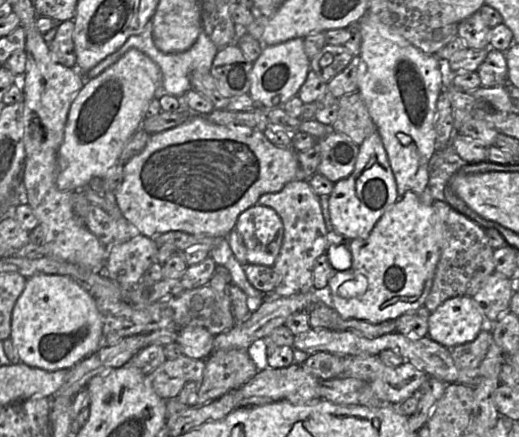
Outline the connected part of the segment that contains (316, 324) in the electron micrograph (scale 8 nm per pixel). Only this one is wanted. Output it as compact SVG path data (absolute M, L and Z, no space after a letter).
M324 303L313 305L306 312L308 313L311 329L358 332L368 338L375 338L396 331L395 320L387 320L379 324L372 324L358 319L344 320L332 306L327 306Z

